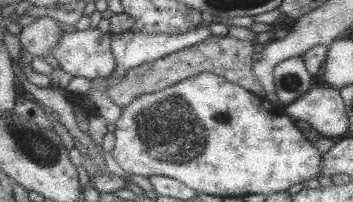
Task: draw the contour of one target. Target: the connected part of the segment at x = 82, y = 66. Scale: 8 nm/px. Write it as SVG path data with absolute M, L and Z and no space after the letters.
M100 28L68 32L60 46L53 48L53 54L61 68L73 76L84 76L91 81L100 77L109 77L119 67L114 49L114 32L102 32Z

